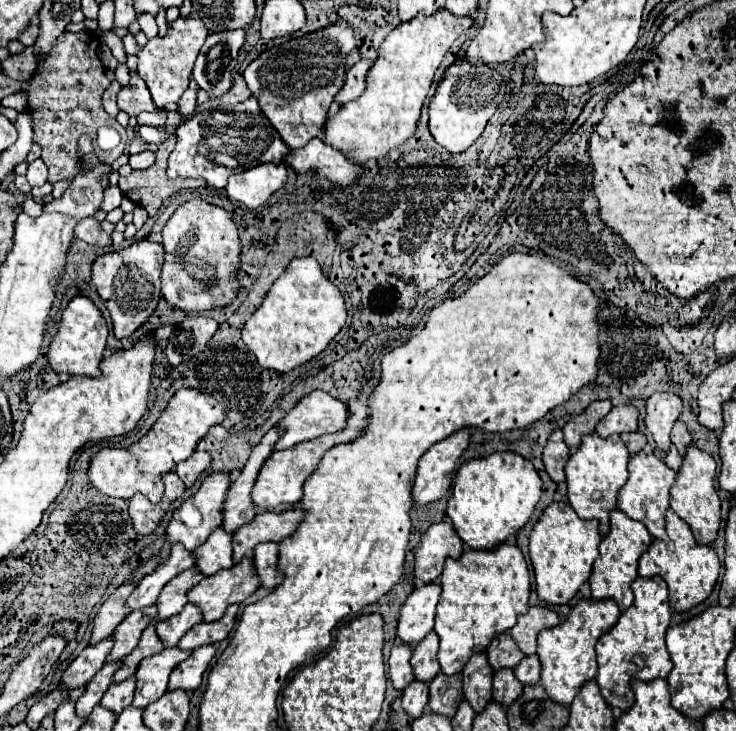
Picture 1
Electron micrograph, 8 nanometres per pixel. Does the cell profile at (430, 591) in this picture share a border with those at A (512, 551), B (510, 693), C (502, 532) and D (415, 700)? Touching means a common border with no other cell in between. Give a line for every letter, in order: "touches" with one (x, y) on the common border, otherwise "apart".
A: touches (436, 605)
B: apart
C: apart
D: apart

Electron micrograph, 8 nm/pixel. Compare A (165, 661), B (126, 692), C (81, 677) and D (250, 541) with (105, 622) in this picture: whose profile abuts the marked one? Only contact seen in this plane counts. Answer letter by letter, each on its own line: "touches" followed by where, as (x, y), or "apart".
A: apart
B: apart
C: touches (100, 641)
D: apart

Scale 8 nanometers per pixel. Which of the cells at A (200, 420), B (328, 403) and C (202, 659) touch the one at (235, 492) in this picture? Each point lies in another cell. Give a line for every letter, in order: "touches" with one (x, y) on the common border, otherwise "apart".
A: apart
B: touches (279, 436)
C: apart

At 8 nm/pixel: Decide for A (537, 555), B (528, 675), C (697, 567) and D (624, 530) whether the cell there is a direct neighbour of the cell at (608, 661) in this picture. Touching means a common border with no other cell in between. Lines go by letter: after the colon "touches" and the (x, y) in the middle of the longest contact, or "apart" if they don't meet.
A: apart
B: apart
C: touches (665, 583)
D: touches (632, 593)

